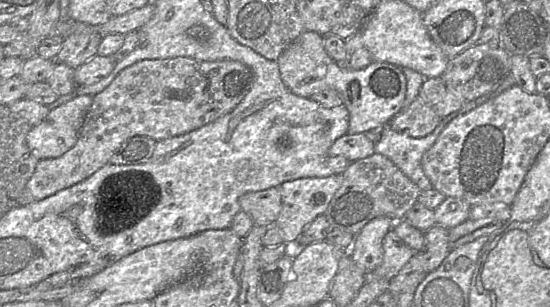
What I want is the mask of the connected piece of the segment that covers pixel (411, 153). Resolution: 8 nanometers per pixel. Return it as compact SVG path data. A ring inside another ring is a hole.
M512 77L512 79L509 78L506 82L501 83L500 86L493 92L487 93L475 100L472 100L467 104L464 104L464 106L462 106L459 110L455 111L452 115L449 114L448 116L443 117L440 123L434 129L434 131L425 137L415 138L401 134L399 132L394 131L388 124L386 124L378 131L378 136L375 142L375 153L382 154L389 158L409 179L411 179L420 188L421 191L429 190L433 188L433 186L423 171L421 163L422 157L424 153L429 150L431 146L435 143L438 136L446 127L446 125L454 118L468 113L476 107L480 106L481 104L485 103L486 101L495 98L503 91L512 87L514 84L514 77Z

